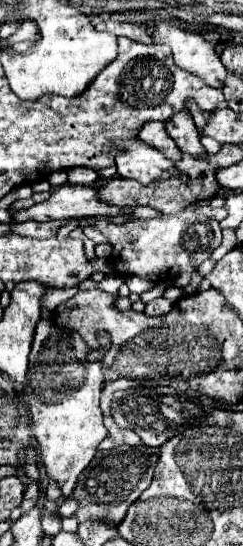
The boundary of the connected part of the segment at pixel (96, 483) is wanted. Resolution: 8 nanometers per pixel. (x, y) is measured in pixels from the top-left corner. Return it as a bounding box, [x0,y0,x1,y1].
[74,446,158,522]

